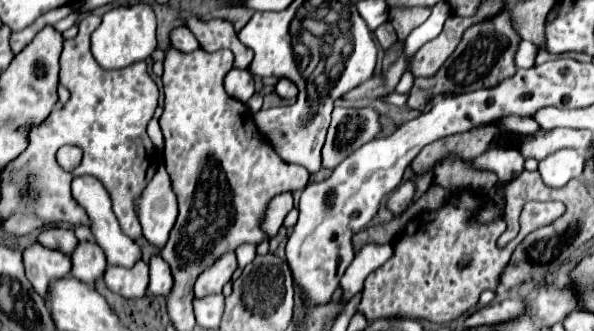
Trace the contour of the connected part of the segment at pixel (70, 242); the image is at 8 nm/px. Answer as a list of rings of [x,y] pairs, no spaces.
[[[48,228],[38,236],[38,240],[40,240],[42,246],[46,246],[50,250],[60,250],[66,256],[72,256],[76,246],[80,244],[72,230],[62,230],[62,228],[60,230],[58,228]]]

